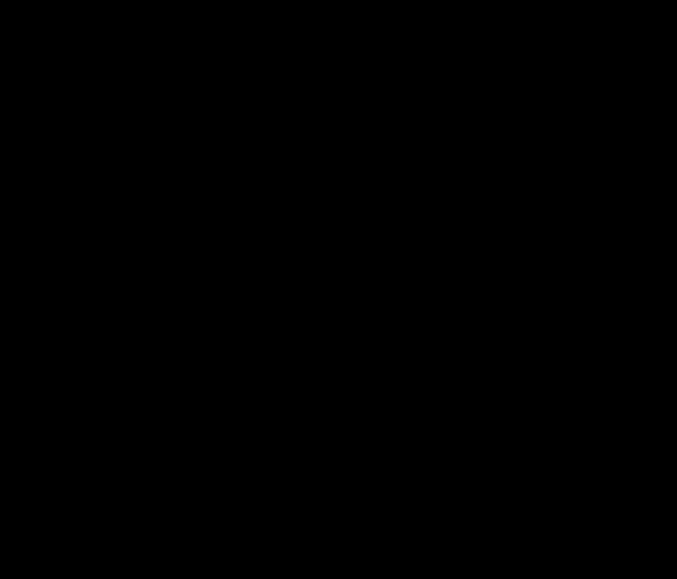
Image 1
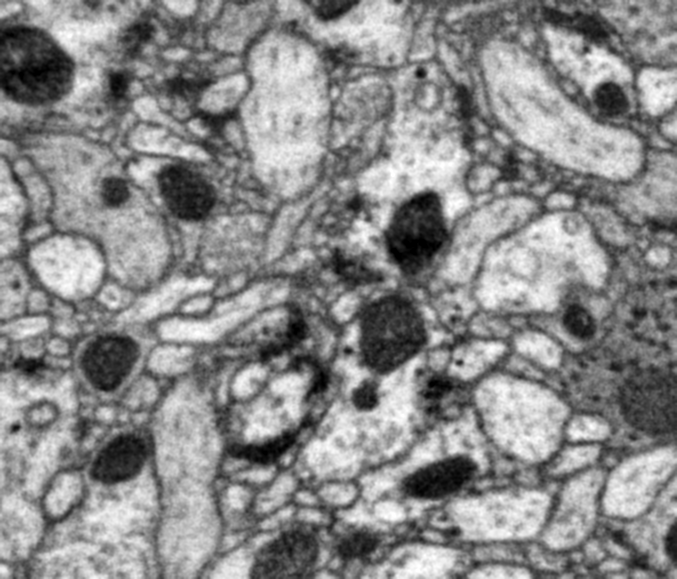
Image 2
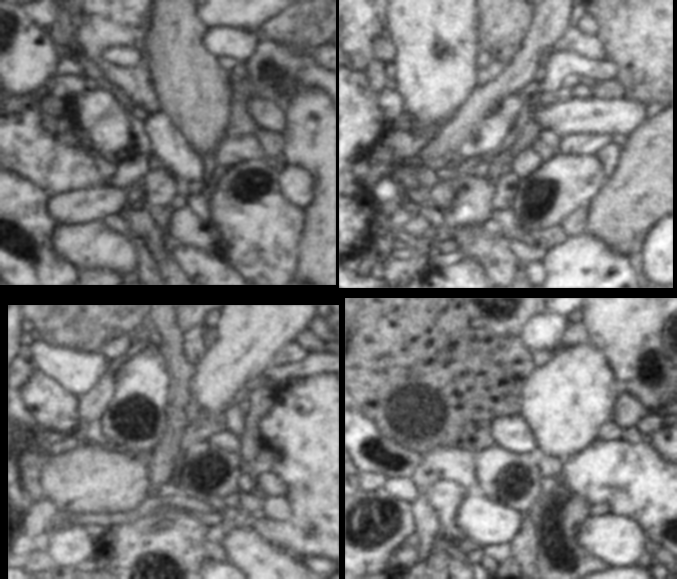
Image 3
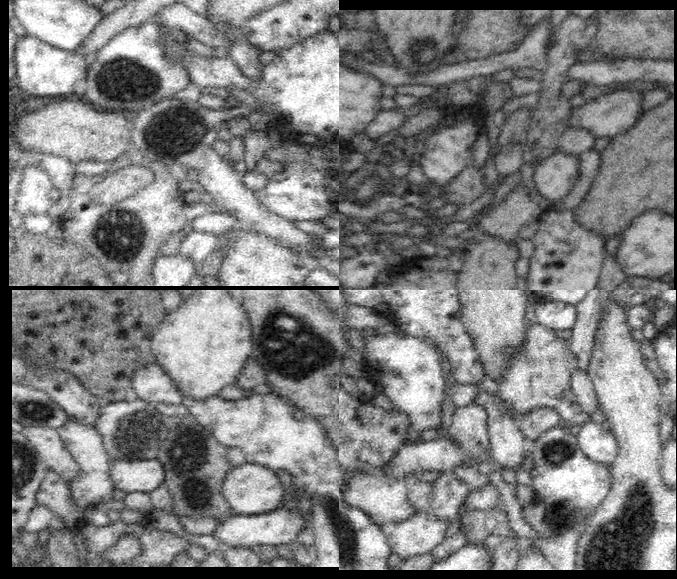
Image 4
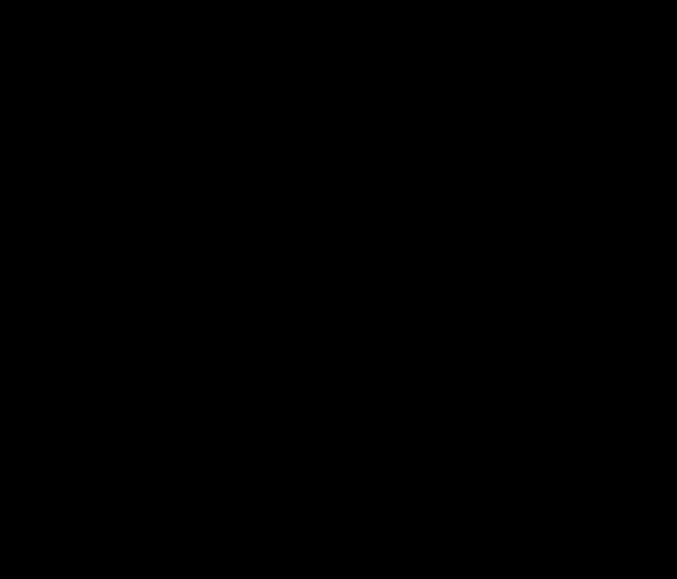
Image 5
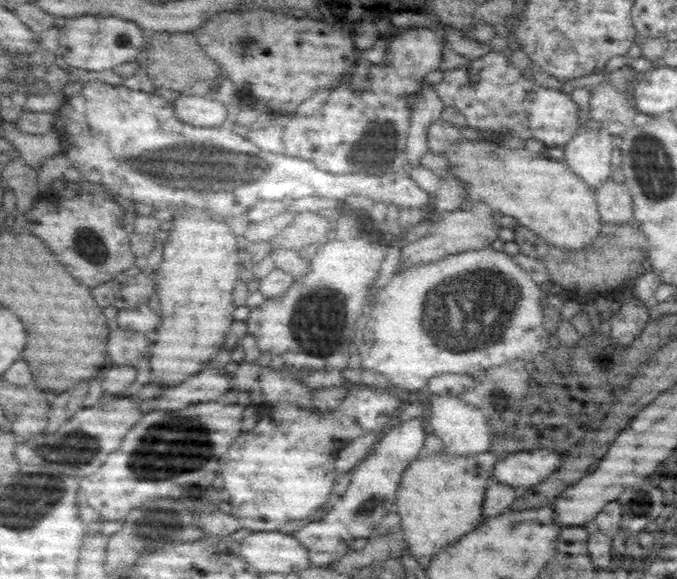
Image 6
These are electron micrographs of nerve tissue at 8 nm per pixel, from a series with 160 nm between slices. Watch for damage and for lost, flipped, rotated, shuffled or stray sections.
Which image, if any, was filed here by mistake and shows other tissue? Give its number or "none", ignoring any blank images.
none

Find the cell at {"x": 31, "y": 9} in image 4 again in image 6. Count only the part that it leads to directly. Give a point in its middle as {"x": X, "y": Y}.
{"x": 588, "y": 154}

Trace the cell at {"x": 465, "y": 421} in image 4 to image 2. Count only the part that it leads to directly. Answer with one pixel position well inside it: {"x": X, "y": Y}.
{"x": 235, "y": 501}

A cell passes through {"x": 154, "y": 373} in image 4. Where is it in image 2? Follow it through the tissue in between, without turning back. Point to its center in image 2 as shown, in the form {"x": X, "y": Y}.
{"x": 591, "y": 428}

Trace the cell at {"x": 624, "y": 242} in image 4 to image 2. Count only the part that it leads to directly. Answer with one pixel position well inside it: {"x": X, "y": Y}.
{"x": 66, "y": 265}

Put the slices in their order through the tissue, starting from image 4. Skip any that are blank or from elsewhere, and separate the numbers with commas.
4, 3, 2, 6

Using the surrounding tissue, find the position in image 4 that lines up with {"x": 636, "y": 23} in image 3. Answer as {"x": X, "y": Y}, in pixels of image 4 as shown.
{"x": 611, "y": 26}

